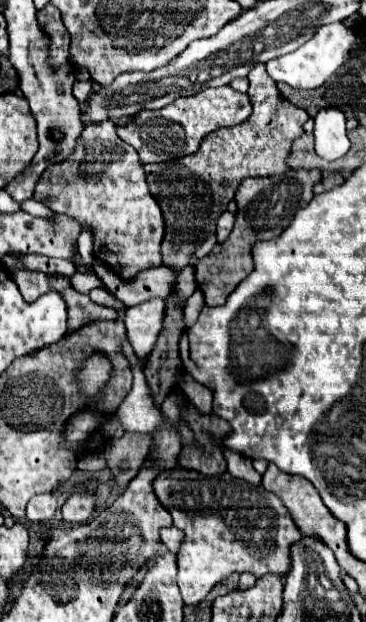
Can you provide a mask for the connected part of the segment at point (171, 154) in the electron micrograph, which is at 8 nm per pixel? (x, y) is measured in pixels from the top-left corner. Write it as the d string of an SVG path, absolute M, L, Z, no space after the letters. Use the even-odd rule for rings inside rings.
M230 86L206 88L194 96L184 96L164 106L162 110L140 110L128 124L118 126L118 136L136 148L142 164L170 162L194 154L200 142L214 130L242 124L252 114L248 94L236 92Z

